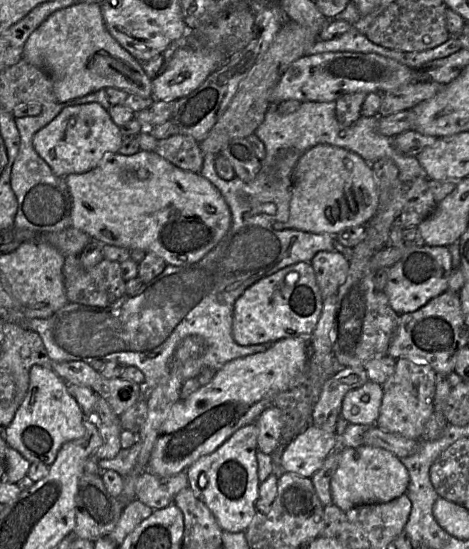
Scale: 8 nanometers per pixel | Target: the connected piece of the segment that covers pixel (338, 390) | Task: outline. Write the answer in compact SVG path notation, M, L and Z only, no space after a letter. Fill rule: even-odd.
M364 367L341 369L328 378L312 412L313 425L325 432L335 434L344 396L350 390L363 386L367 381Z

